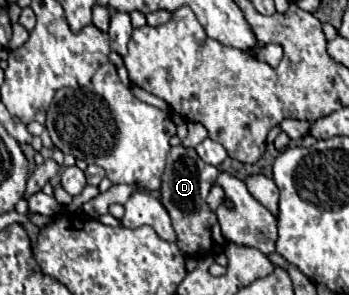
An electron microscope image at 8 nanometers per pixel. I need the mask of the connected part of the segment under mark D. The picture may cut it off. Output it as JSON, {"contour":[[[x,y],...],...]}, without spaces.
{"contour":[[[176,145],[168,153],[166,171],[162,175],[162,205],[166,207],[168,215],[172,217],[174,231],[178,235],[178,247],[184,255],[192,255],[196,259],[204,255],[218,255],[228,247],[228,241],[220,233],[220,225],[216,215],[206,205],[206,195],[210,187],[216,183],[218,169],[214,165],[204,163],[194,147]]]}

